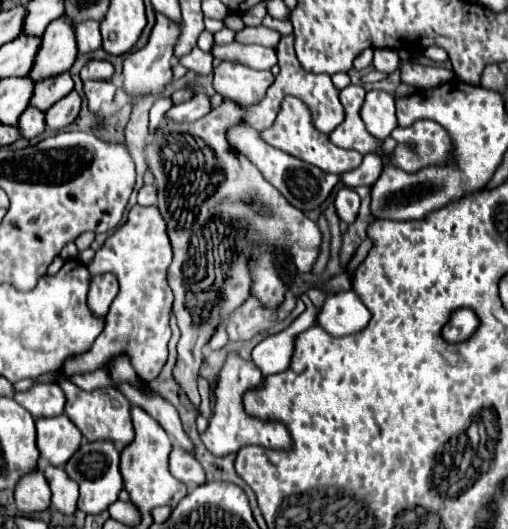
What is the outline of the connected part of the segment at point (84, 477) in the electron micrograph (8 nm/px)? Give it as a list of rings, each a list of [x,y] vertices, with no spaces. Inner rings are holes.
[[[83,441],[81,447],[73,453],[73,457],[65,465],[67,475],[79,485],[79,501],[77,507],[85,513],[101,513],[111,503],[117,501],[119,491],[123,489],[123,477],[119,473],[119,451],[111,441]]]

